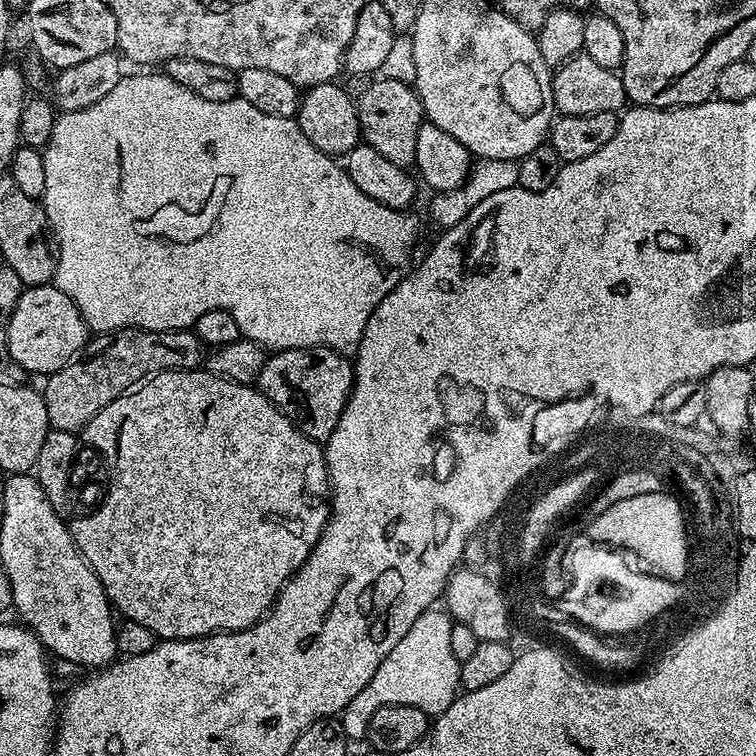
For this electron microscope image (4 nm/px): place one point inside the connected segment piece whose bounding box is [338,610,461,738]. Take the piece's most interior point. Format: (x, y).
(421, 671)

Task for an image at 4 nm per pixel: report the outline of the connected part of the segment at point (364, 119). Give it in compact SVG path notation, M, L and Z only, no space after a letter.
M376 78L373 79L366 94L355 101L363 143L378 150L378 154L394 162L394 166L411 169L416 162L418 130L426 123L424 108L420 104L420 95L415 87L402 82Z

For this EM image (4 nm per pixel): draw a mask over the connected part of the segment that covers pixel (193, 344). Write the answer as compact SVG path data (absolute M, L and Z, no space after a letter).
M122 328L111 333L107 340L108 345L98 349L93 356L81 355L43 381L46 414L55 431L79 433L92 424L98 410L143 384L149 376L160 372L190 372L199 369L206 359L206 345L192 330L151 332L141 328Z

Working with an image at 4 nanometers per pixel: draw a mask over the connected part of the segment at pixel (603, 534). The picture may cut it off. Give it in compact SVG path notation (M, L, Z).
M667 491L638 494L634 498L622 498L614 506L606 506L602 514L591 517L588 523L587 539L599 546L623 550L637 556L651 571L659 577L675 582L682 581L688 575L684 542L690 538L686 527L686 512L681 501L667 496Z

